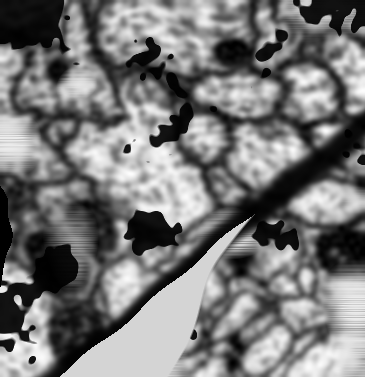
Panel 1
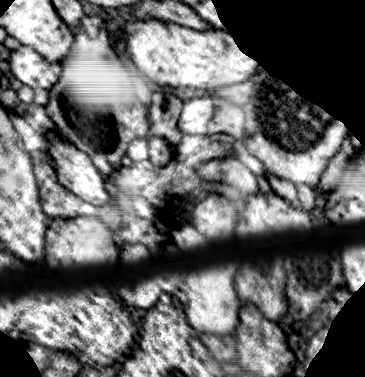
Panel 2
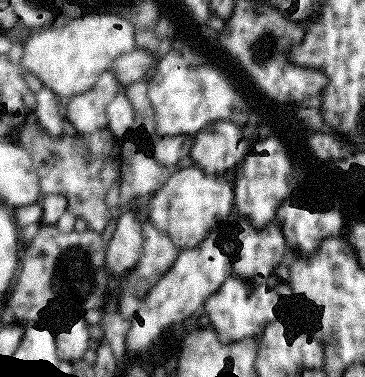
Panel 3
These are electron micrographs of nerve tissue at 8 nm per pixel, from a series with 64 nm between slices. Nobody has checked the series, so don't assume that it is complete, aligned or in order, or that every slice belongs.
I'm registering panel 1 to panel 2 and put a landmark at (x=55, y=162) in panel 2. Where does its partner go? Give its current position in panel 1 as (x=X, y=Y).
(x=332, y=189)

